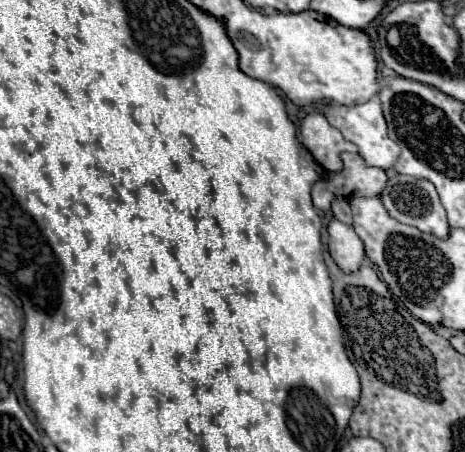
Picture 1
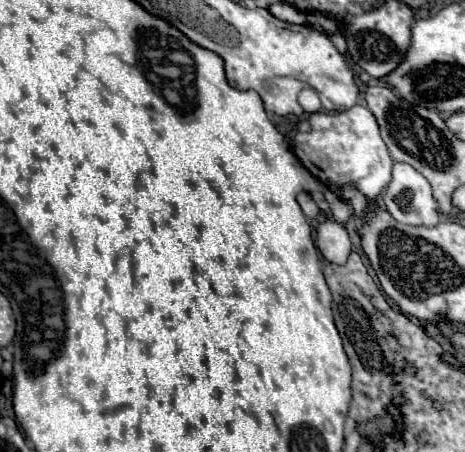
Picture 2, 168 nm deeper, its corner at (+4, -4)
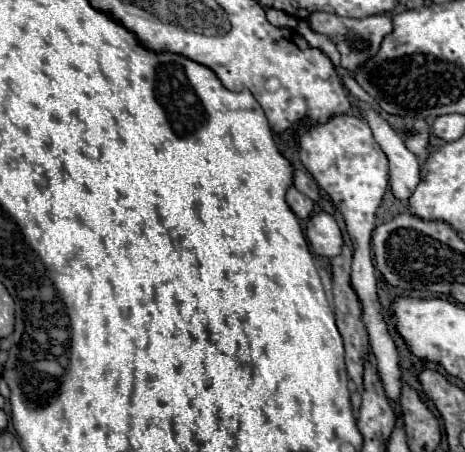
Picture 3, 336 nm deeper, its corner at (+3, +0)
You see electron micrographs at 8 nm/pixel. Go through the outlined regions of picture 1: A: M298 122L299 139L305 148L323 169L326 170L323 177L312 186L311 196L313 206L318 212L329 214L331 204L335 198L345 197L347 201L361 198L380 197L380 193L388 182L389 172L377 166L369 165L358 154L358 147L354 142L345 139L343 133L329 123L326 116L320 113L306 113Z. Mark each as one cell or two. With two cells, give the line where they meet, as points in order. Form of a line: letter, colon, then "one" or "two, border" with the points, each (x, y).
A: two, border (356, 152), (351, 150), (343, 151), (339, 155), (341, 168), (339, 170), (326, 171)

